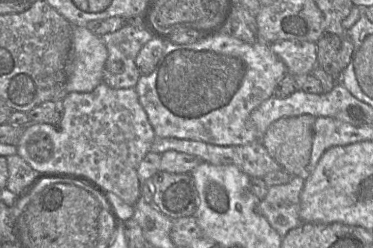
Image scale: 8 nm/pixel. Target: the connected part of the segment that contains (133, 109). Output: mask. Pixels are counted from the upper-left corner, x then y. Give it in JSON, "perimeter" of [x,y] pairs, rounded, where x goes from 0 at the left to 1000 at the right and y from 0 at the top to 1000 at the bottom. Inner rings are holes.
{"perimeter":[[[276,327],[236,375],[182,371],[166,411],[172,452],[158,500],[78,496],[64,512],[43,585],[46,621],[99,694],[161,690],[214,702],[252,726],[284,774],[300,774],[340,823],[359,831],[378,790],[370,673],[405,609],[418,556],[365,355],[306,359]]]}

